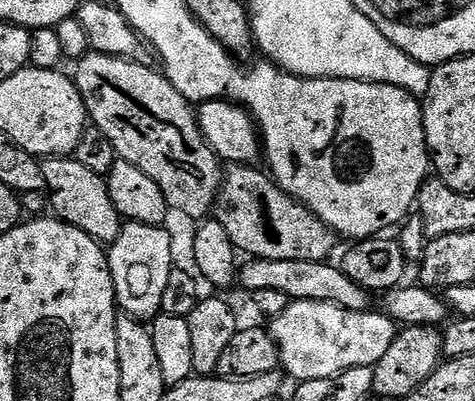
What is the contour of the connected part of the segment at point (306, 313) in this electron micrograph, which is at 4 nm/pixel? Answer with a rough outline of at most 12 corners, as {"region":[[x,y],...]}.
{"region":[[292,300],[269,332],[296,382],[371,367],[399,327],[380,310]]}

